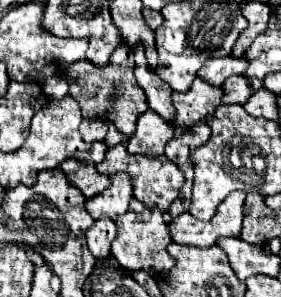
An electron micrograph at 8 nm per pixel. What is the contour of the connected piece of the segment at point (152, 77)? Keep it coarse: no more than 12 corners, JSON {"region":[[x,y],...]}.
{"region":[[144,46],[134,48],[136,80],[148,106],[172,122],[172,90],[152,72]]}

